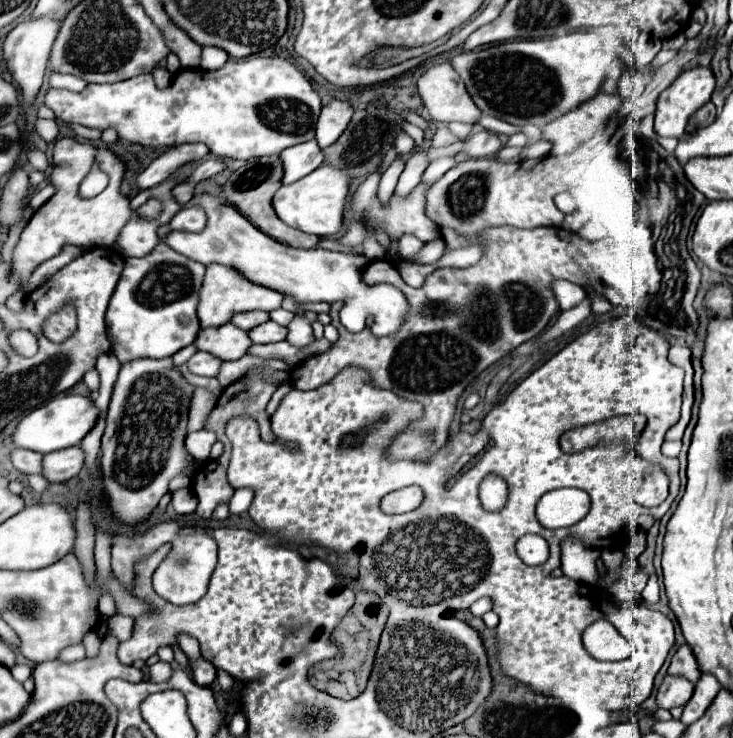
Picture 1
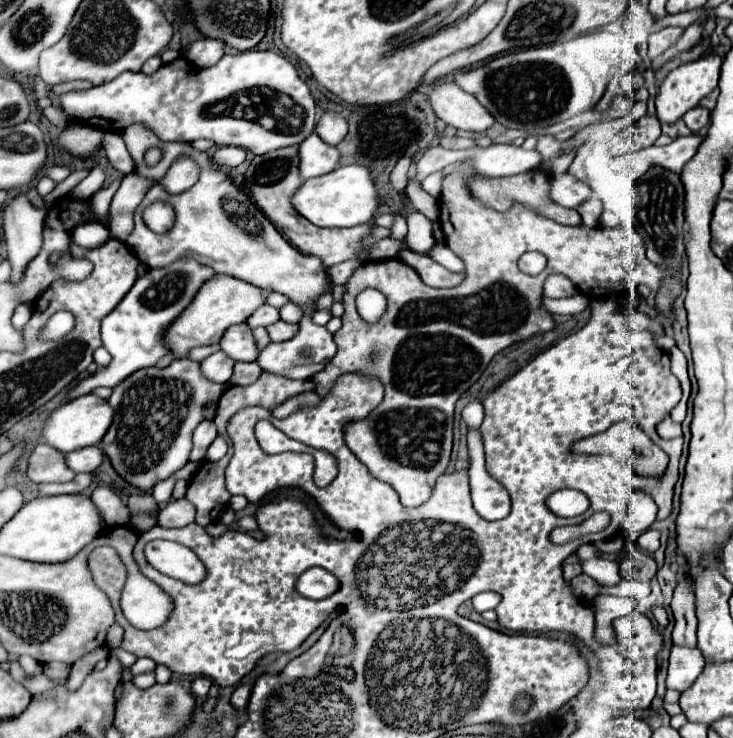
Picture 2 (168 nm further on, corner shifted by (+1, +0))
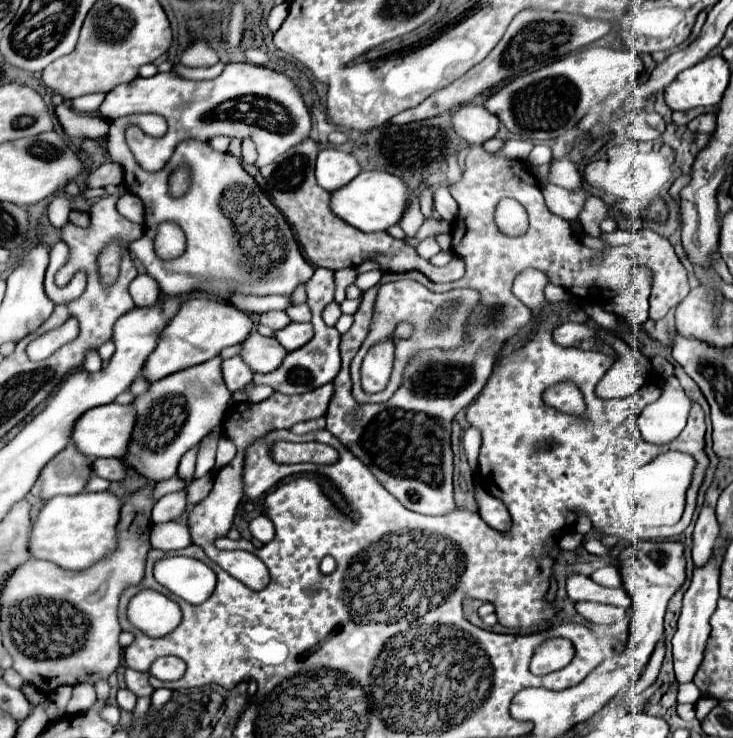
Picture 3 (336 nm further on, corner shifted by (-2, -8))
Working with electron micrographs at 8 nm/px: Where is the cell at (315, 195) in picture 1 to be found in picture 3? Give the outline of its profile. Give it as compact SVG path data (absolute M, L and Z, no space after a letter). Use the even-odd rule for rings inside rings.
M380 170L360 172L352 182L346 184L346 188L340 188L338 192L330 194L332 212L340 216L340 220L358 228L360 232L380 232L398 224L406 204L408 204L408 190L404 182Z

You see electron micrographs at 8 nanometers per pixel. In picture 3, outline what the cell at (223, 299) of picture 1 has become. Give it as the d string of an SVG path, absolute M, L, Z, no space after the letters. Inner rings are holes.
M206 294L190 296L182 304L178 314L172 318L172 322L162 330L162 334L158 338L158 346L152 352L152 356L146 360L142 376L148 378L150 382L154 382L154 380L160 380L178 370L202 364L202 362L218 356L222 348L244 342L248 338L252 326L254 326L252 318L246 312L234 308L232 304L220 302Z

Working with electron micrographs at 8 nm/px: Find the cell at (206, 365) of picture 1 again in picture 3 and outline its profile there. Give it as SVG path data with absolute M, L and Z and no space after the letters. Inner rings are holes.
M234 356L234 358L228 358L222 362L222 378L230 392L242 390L252 380L252 376L254 376L254 372L242 362L240 356Z

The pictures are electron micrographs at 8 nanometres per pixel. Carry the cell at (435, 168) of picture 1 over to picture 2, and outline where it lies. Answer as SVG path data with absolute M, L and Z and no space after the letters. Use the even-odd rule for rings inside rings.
M435 172L435 174L431 174L431 176L427 176L423 180L423 190L429 192L433 198L439 198L439 194L441 194L441 182L443 182L443 174Z

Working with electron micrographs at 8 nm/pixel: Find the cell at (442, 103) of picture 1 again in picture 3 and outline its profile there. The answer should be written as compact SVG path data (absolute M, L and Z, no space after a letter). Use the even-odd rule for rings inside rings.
M462 104L452 112L452 126L456 134L470 144L482 144L498 132L500 122L480 104Z

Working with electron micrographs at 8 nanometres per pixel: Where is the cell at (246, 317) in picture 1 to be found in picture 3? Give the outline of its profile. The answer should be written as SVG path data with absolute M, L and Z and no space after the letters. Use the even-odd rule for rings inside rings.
M264 312L264 314L260 314L260 324L268 326L276 332L276 330L286 328L290 324L290 318L286 316L286 312Z

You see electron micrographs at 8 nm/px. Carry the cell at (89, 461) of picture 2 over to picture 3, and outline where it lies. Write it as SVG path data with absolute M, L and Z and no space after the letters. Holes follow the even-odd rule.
M96 458L92 462L92 470L96 476L106 480L122 480L124 478L124 462L120 458Z

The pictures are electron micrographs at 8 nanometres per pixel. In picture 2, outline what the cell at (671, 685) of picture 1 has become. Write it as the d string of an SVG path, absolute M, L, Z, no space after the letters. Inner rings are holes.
M673 644L671 656L669 656L669 676L667 676L667 688L675 688L683 692L697 680L697 676L703 672L705 658L699 646L687 646L687 644Z

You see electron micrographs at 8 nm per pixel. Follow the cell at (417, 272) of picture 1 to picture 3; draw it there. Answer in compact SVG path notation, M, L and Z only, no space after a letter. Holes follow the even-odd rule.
M304 140L298 146L290 148L282 156L278 156L272 164L260 168L260 174L266 178L266 188L268 194L274 202L274 206L284 214L288 224L294 228L296 238L308 258L310 264L330 268L330 270L342 270L342 268L352 268L358 266L366 260L376 260L380 262L384 272L408 272L408 270L418 270L432 282L454 282L464 276L464 262L462 258L454 258L448 266L436 268L428 260L416 254L414 246L406 244L404 240L392 238L388 232L372 232L364 234L350 224L344 224L340 218L336 218L330 208L328 200L330 194L322 190L316 184L314 178L314 162L318 154L318 144L314 140Z

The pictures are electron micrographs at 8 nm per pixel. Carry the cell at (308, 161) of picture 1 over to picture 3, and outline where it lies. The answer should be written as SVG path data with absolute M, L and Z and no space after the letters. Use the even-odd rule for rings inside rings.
M322 148L318 152L316 160L316 182L328 190L334 192L348 184L354 176L360 174L360 166L356 158L348 152L342 152L338 148Z

